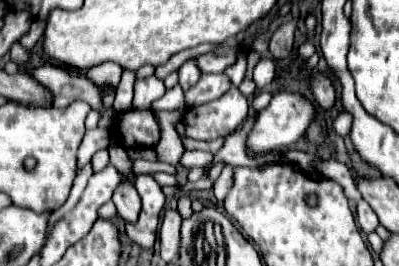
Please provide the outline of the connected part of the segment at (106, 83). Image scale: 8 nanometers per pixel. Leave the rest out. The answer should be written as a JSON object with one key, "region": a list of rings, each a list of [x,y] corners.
{"region":[[[106,62],[106,64],[94,66],[84,72],[84,76],[90,76],[90,80],[94,80],[94,84],[98,84],[100,94],[104,94],[106,88],[116,88],[120,82],[120,74],[122,74],[122,68],[114,62]]]}

